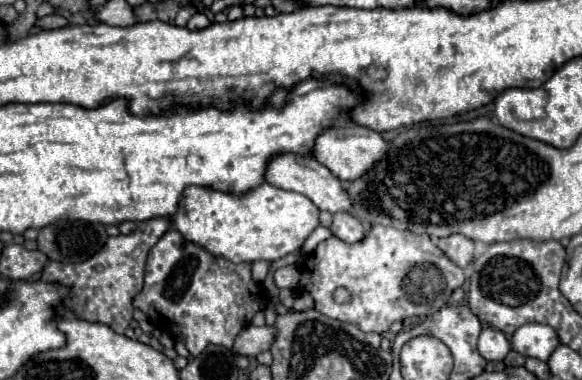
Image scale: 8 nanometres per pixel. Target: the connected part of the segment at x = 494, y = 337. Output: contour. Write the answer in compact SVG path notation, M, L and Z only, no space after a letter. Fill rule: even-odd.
M484 327L478 339L478 351L486 361L502 361L510 351L510 343L498 329Z

